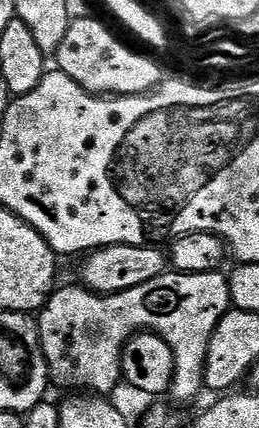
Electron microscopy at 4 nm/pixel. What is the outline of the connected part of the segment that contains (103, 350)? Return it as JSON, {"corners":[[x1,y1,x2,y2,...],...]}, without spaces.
{"corners":[[166,271,139,287,131,287,122,293,93,293,84,287,61,289,50,296,39,313,41,350,49,368,49,379,54,386,62,385,71,391,88,391,93,395,109,395,122,384,121,353,130,337,142,331,152,331,168,343,175,355,178,374,185,373,185,393,193,397,205,389,205,364,211,335,221,322,223,314,229,312,229,283,224,272,178,273]]}

